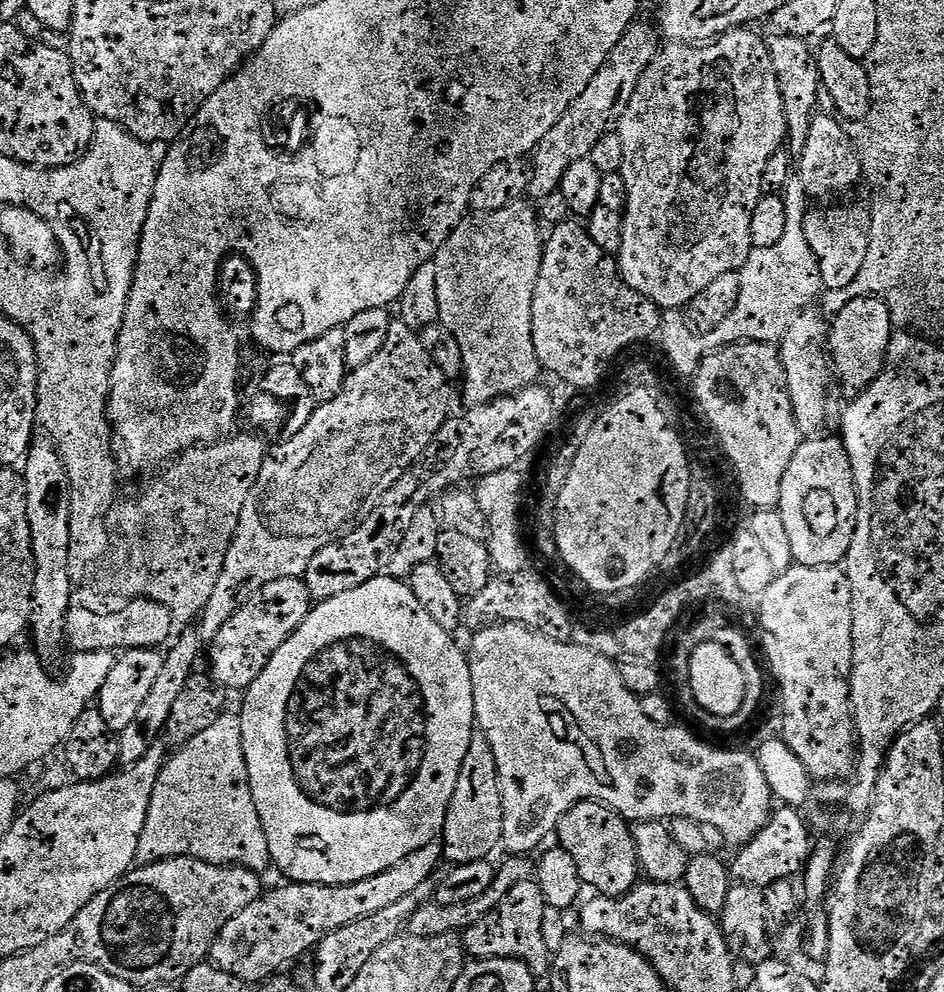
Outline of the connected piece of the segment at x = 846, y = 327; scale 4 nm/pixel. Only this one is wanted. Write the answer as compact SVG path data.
M881 297L857 298L838 313L830 324L830 360L835 371L855 390L869 388L884 369L884 359L894 331L893 309Z

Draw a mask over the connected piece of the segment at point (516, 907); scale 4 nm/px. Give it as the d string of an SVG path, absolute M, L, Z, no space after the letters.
M535 879L518 882L502 902L482 922L472 928L467 928L462 934L464 950L469 957L477 960L493 960L494 958L510 958L523 960L533 974L541 974L550 964L550 951L543 938L543 910L545 908L544 895Z

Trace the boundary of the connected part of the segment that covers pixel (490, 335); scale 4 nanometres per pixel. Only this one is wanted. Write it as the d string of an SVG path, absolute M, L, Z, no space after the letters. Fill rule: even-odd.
M521 202L506 206L506 210L466 218L436 252L439 323L448 328L450 334L458 338L458 346L462 346L464 396L469 405L489 404L500 396L511 396L529 388L541 379L542 369L532 337L532 307L545 239L545 233L540 233L540 220L535 210L528 202Z

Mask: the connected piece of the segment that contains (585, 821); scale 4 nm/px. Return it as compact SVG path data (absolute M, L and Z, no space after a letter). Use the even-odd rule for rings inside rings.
M583 800L582 803L573 806L565 816L561 816L560 824L556 827L555 835L560 836L559 847L565 848L574 858L578 866L581 885L588 884L599 895L602 896L624 896L636 887L641 879L642 871L639 862L639 855L636 853L635 838L629 821L625 820L619 812L609 808L608 805L595 800Z

